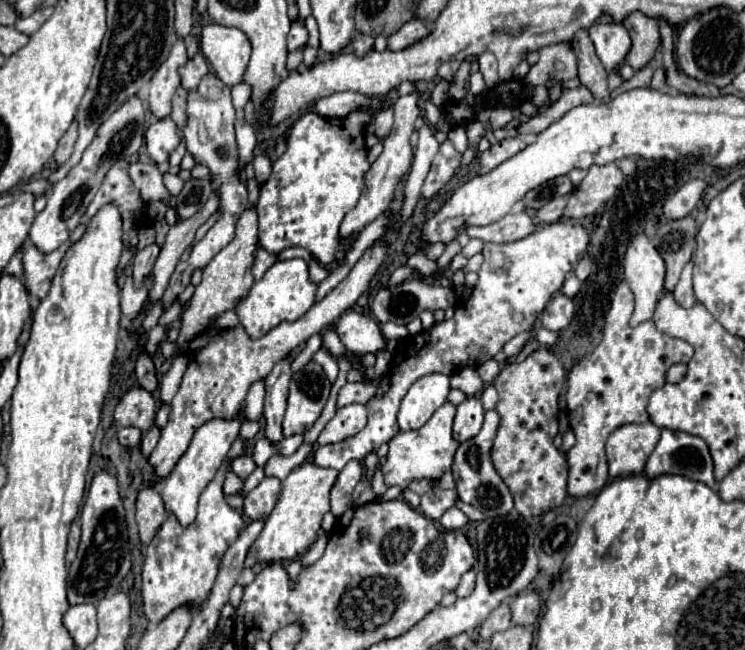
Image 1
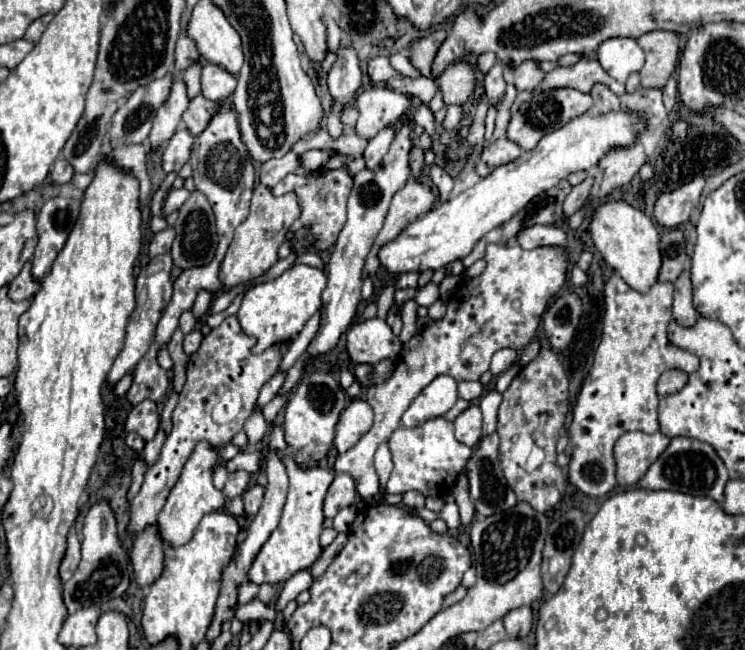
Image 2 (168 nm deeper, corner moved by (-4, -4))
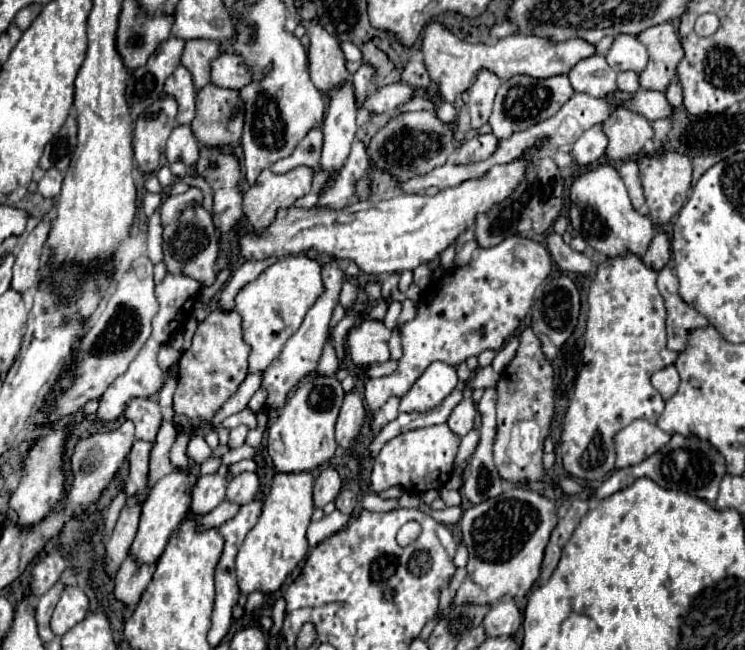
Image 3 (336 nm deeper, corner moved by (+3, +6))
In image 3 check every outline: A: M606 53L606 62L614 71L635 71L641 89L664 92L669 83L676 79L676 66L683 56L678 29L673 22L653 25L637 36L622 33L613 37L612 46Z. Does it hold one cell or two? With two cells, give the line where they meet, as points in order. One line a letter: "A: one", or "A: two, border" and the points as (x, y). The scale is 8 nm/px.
A: two, border (637, 36), (644, 45), (648, 55), (645, 65), (637, 74)

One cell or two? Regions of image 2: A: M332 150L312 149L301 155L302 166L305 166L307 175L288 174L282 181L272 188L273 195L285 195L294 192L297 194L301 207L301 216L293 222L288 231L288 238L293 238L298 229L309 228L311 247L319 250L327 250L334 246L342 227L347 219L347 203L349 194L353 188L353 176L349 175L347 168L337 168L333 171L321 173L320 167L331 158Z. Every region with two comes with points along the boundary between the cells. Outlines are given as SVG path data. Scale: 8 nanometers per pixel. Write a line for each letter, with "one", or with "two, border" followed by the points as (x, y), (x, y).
A: one

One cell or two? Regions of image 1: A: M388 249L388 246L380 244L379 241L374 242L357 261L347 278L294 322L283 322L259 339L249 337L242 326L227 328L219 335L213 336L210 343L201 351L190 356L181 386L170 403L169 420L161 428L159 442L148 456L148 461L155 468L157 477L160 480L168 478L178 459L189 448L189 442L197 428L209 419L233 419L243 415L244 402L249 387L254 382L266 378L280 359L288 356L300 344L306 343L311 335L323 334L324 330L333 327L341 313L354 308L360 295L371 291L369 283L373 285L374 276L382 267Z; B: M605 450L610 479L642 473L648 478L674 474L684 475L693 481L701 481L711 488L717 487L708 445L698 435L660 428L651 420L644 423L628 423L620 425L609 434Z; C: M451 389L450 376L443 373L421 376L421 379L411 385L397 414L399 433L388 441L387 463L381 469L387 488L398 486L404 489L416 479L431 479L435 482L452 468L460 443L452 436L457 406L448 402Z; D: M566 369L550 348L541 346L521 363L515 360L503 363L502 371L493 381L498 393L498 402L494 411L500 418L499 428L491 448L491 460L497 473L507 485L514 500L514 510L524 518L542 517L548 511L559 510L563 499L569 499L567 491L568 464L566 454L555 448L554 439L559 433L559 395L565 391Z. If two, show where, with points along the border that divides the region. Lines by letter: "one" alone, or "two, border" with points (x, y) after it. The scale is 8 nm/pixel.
A: one
B: two, border (662, 428), (656, 444), (646, 458), (643, 472)
C: two, border (447, 402), (419, 428), (400, 430)
D: one

